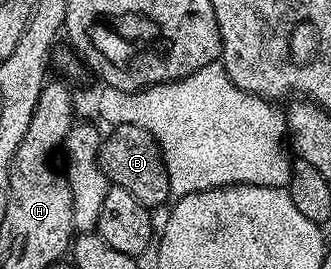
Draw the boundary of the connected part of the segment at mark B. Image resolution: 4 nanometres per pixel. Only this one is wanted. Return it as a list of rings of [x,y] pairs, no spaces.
[[[133,124],[114,127],[110,133],[102,139],[98,157],[99,166],[110,185],[125,188],[125,192],[130,192],[142,206],[148,208],[156,208],[166,198],[170,199],[169,172],[155,137],[145,132],[145,128]]]

